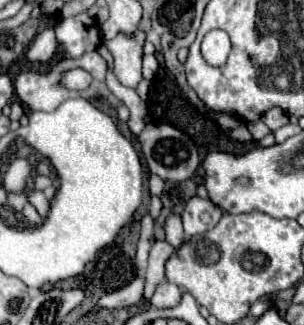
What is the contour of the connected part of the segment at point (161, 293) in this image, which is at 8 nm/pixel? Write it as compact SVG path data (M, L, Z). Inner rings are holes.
M164 280L158 284L150 304L154 308L172 308L172 306L176 306L176 302L180 302L180 298L182 298L182 290L176 284Z

